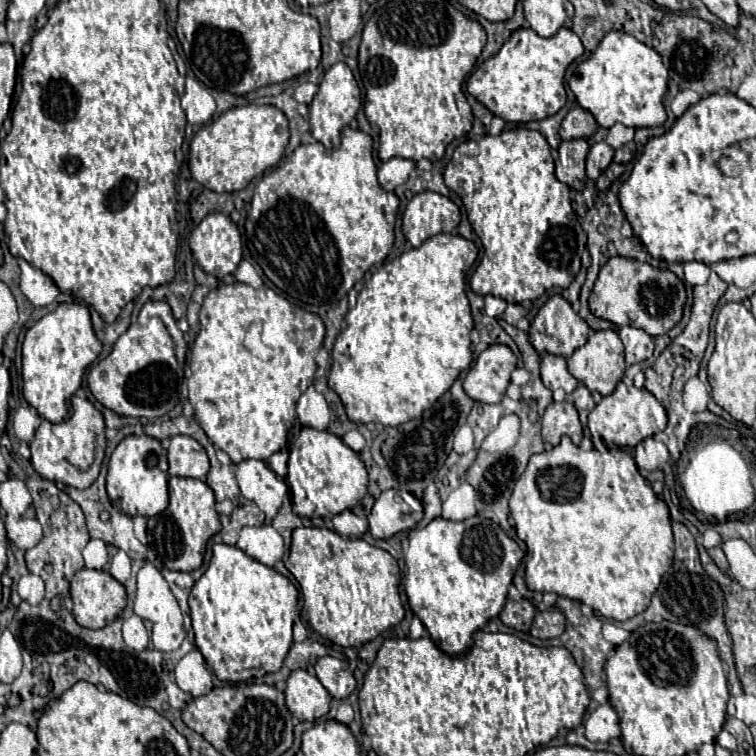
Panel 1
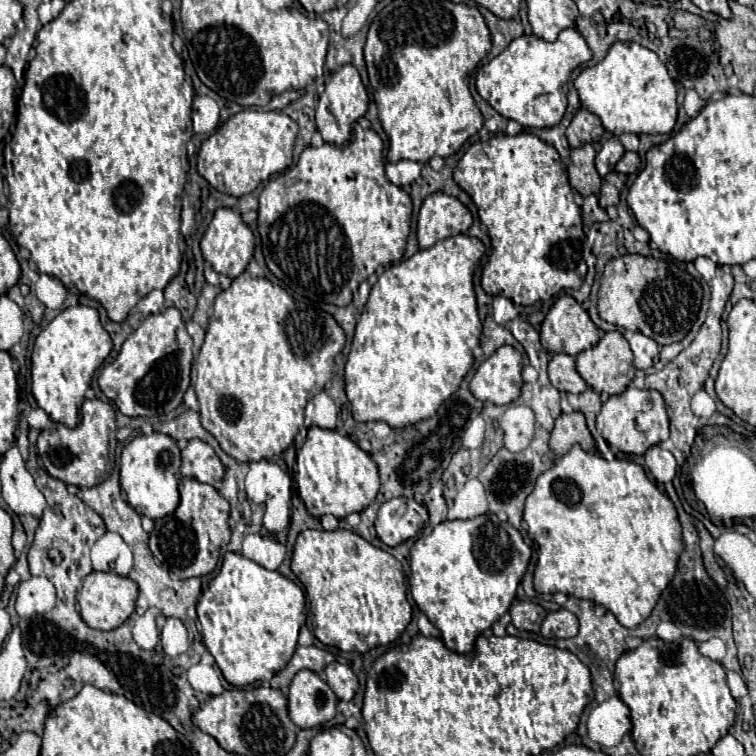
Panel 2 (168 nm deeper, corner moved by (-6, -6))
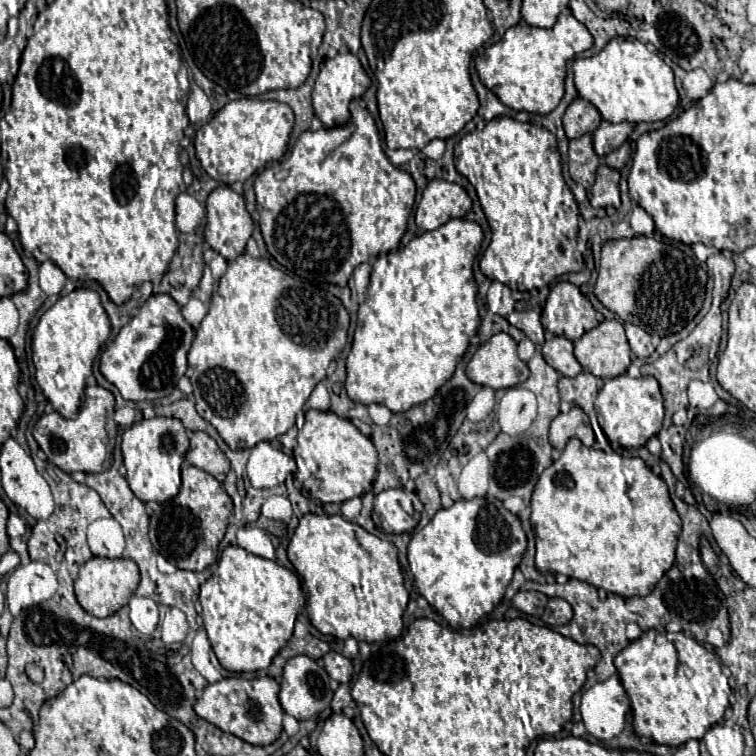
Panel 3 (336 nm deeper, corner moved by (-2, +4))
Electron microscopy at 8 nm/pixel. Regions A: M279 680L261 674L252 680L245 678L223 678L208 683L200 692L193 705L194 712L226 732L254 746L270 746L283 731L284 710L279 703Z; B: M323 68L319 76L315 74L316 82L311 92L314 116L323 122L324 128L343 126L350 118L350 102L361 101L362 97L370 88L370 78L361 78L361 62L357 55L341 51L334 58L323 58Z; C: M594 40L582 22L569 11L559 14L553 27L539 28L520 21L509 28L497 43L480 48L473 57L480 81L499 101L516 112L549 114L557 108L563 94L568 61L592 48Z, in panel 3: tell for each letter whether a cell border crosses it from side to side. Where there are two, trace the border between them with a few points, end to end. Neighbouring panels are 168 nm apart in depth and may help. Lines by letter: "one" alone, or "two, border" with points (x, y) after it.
A: one
B: one
C: one

